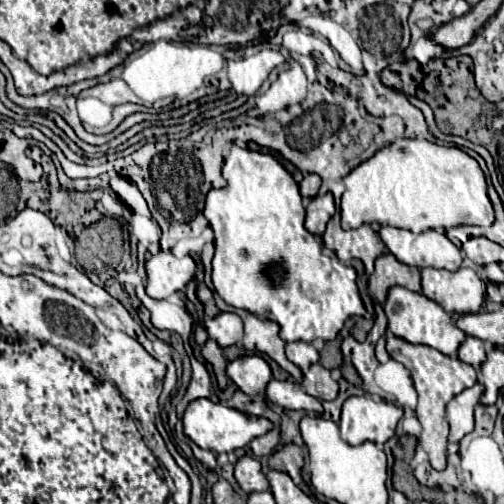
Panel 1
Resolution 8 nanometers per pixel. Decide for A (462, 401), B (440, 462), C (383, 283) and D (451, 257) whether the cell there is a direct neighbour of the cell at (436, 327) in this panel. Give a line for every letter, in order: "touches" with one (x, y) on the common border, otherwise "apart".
A: apart
B: touches (421, 344)
C: touches (406, 288)
D: apart

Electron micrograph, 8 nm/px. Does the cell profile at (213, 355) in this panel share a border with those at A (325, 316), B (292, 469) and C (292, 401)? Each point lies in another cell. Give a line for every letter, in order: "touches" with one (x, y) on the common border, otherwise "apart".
A: apart
B: apart
C: apart

